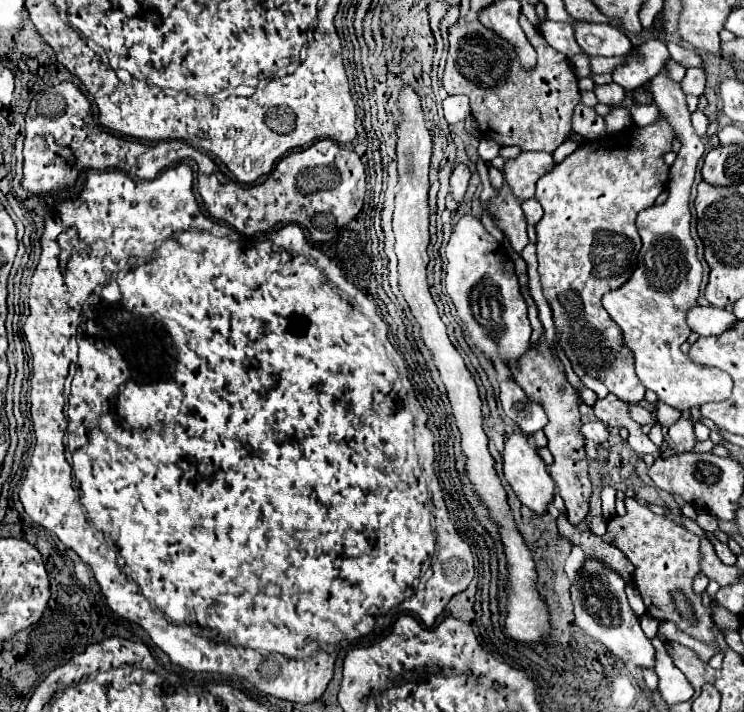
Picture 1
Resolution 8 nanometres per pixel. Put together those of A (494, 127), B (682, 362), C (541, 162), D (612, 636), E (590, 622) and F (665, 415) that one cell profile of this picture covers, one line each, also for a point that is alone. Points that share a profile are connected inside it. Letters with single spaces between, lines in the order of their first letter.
A
B
C
D E
F

